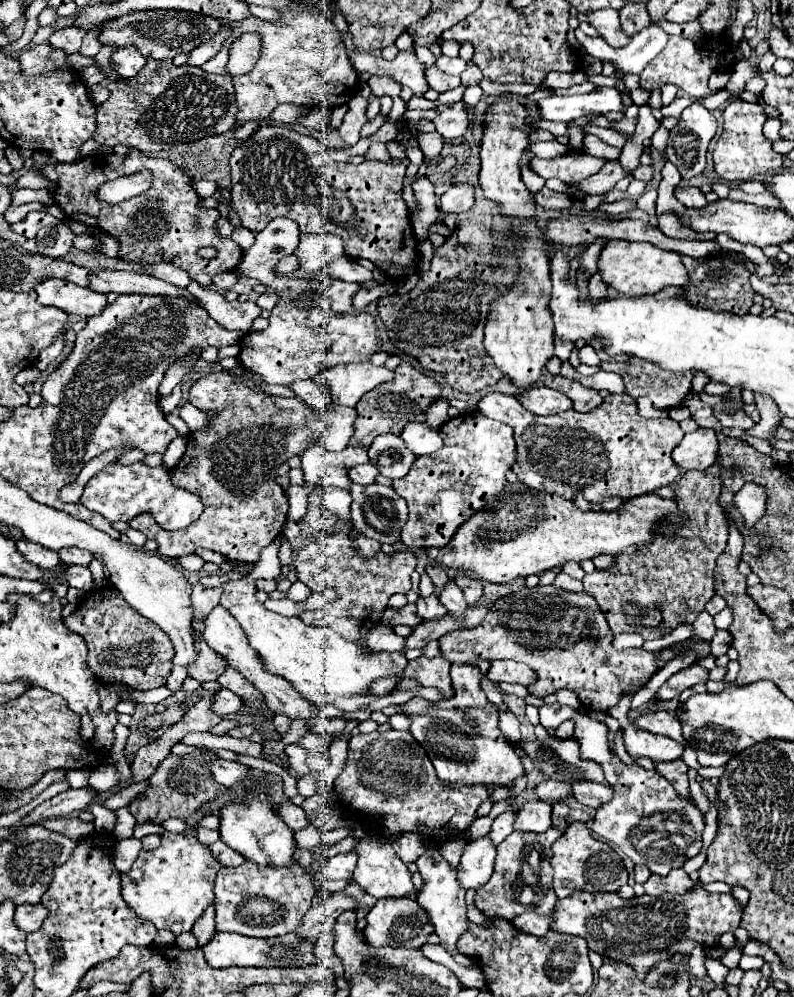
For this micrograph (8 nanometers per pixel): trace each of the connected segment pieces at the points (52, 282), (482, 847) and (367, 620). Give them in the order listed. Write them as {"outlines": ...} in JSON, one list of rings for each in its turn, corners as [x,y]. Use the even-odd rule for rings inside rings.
{"outlines":[[[[55,278],[39,282],[35,286],[35,292],[37,292],[37,302],[41,306],[55,306],[67,314],[79,314],[87,318],[99,314],[107,306],[105,294]]],[[[489,836],[469,840],[457,866],[457,876],[463,888],[477,890],[479,886],[487,884],[487,880],[493,874],[493,862],[495,862],[495,846]]],[[[345,532],[325,534],[309,542],[295,554],[297,578],[305,586],[309,586],[311,594],[323,592],[325,588],[337,588],[341,598],[325,604],[321,610],[304,611],[299,617],[306,624],[319,627],[324,626],[325,620],[329,620],[329,628],[333,632],[339,632],[359,648],[367,650],[367,630],[381,622],[381,614],[385,612],[387,600],[393,594],[407,594],[411,590],[411,572],[415,570],[415,566],[417,558],[409,550],[395,550],[395,554],[391,556],[385,552],[377,552],[375,556],[365,558],[355,552],[353,540]]]]}

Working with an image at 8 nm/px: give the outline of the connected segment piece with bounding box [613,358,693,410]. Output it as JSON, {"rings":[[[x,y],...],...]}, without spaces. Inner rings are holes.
{"rings":[[[633,358],[633,366],[613,366],[613,372],[621,374],[625,382],[625,392],[633,398],[647,396],[653,402],[653,408],[669,410],[685,404],[687,394],[691,392],[693,374],[675,374],[659,366],[643,366],[643,360]]]}

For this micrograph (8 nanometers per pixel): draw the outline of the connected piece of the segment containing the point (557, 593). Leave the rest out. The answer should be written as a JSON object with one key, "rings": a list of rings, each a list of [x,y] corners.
{"rings":[[[535,586],[535,588],[523,588],[519,592],[507,594],[491,606],[489,614],[483,618],[483,624],[475,626],[473,630],[457,630],[457,632],[445,634],[439,640],[441,654],[449,662],[475,664],[477,658],[483,658],[483,660],[509,658],[509,660],[525,662],[527,666],[533,668],[537,676],[535,683],[528,687],[531,695],[542,699],[551,692],[567,688],[579,696],[581,704],[587,710],[603,710],[603,712],[615,706],[625,692],[645,686],[645,682],[653,676],[657,668],[655,666],[657,652],[647,652],[643,648],[615,650],[611,642],[613,642],[613,634],[603,618],[603,612],[599,610],[599,604],[585,592],[577,594],[557,586]]]}

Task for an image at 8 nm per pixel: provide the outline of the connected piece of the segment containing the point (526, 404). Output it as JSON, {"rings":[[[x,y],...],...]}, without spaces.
{"rings":[[[547,386],[529,388],[521,394],[515,394],[515,398],[521,402],[521,406],[525,410],[529,410],[531,414],[537,414],[537,416],[559,414],[559,412],[565,412],[571,408],[571,400],[565,394],[551,390]]]}

